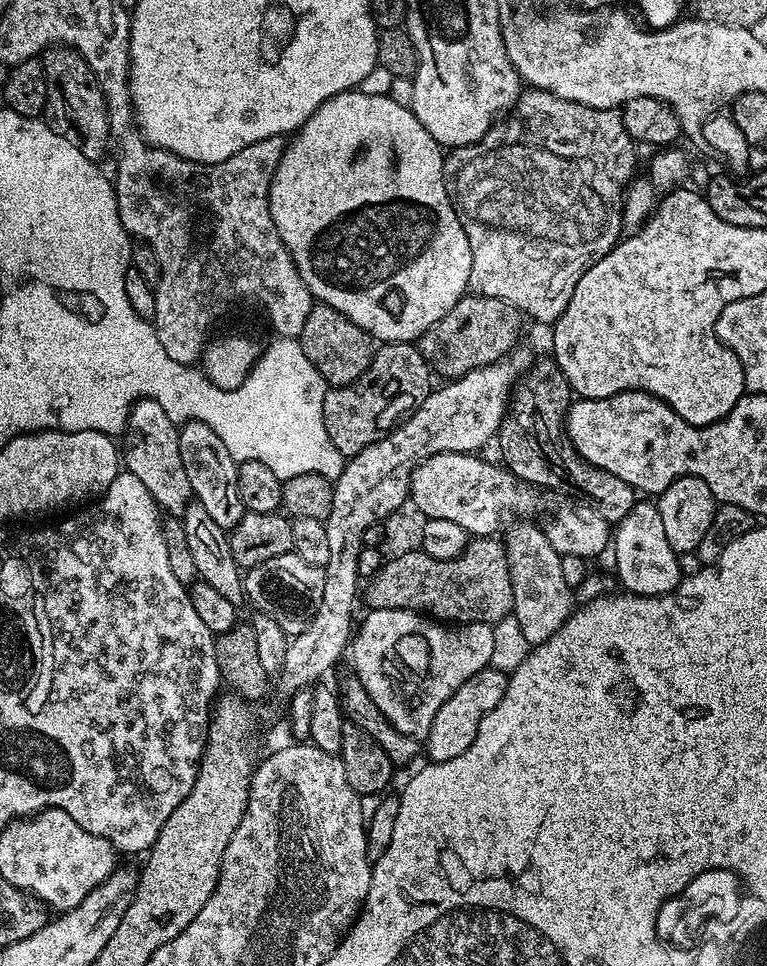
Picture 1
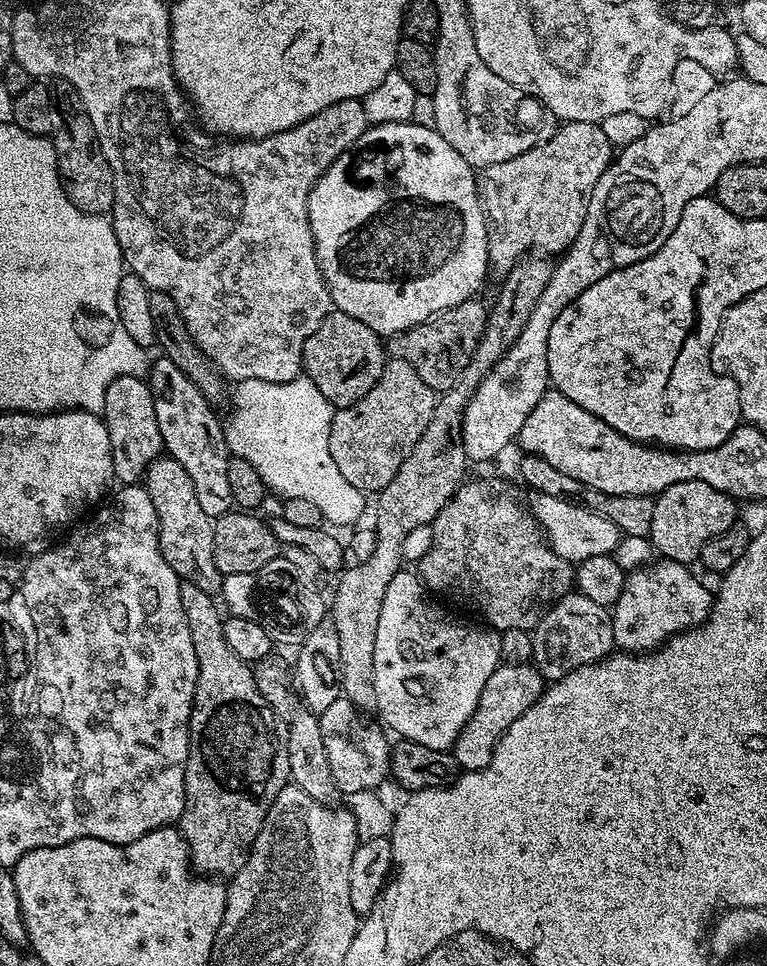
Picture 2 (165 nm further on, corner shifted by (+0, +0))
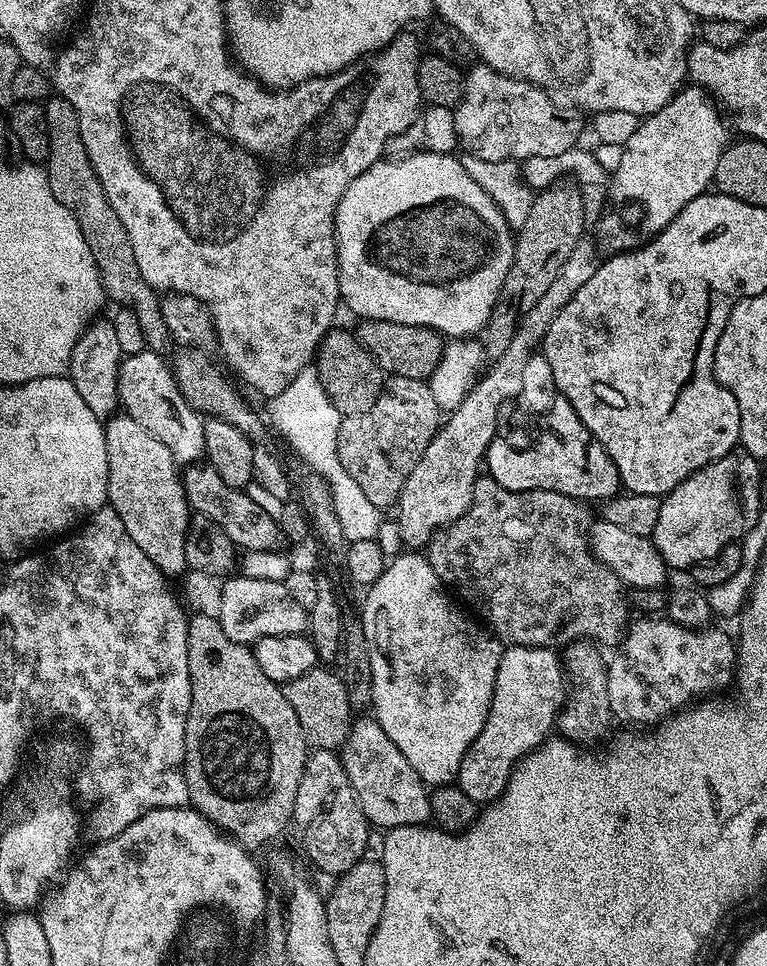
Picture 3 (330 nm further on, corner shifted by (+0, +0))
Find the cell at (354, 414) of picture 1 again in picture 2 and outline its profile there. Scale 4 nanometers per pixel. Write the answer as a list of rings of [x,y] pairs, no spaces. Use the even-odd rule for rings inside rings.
[[[389,359],[382,378],[358,402],[348,408],[336,408],[330,422],[330,458],[350,486],[365,494],[379,494],[398,474],[404,459],[414,450],[418,438],[430,426],[437,393],[422,382],[418,370],[405,360]]]

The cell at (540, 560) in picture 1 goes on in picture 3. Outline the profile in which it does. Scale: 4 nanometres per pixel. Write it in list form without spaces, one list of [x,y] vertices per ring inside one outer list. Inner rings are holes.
[[[583,638],[572,641],[562,652],[562,663],[571,688],[558,717],[558,728],[559,731],[564,731],[561,733],[565,739],[571,740],[577,746],[592,746],[592,743],[602,739],[607,734],[608,727],[614,724],[610,710],[610,694],[606,690],[608,660],[600,651],[602,648],[599,643]]]

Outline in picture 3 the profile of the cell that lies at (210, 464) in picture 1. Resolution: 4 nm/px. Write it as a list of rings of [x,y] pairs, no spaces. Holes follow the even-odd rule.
[[[145,350],[133,356],[125,355],[120,361],[118,392],[123,411],[134,422],[142,422],[162,446],[170,450],[177,465],[191,466],[204,456],[204,420],[179,392],[169,361],[161,353]]]

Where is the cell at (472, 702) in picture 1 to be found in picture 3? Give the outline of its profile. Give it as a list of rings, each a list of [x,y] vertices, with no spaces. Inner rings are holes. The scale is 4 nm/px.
[[[517,644],[505,647],[501,651],[498,678],[494,682],[494,694],[490,710],[486,714],[486,722],[478,738],[470,742],[470,750],[466,750],[455,779],[466,798],[470,798],[477,806],[487,806],[498,799],[506,790],[506,782],[510,782],[510,774],[518,761],[553,735],[566,699],[566,673],[561,657],[557,653],[555,656],[554,653],[552,648],[531,648]]]

